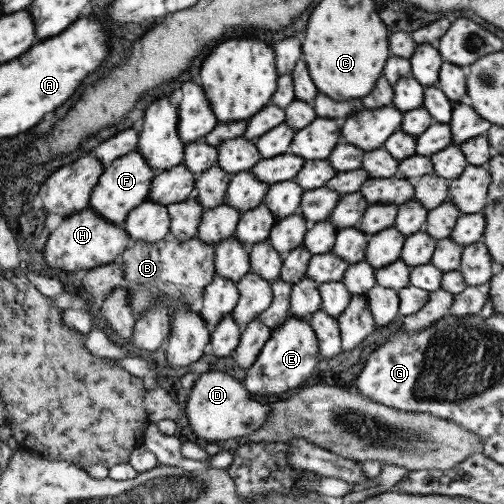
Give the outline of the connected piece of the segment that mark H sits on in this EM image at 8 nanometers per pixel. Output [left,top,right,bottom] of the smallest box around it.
[43,206,130,273]

